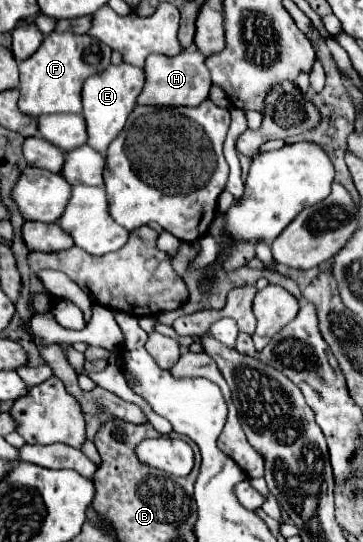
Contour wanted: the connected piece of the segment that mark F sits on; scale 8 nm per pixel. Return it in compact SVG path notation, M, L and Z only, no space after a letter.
M52 31L34 55L20 61L20 111L34 117L46 113L82 113L82 83L110 65L110 53L112 49L94 37Z

